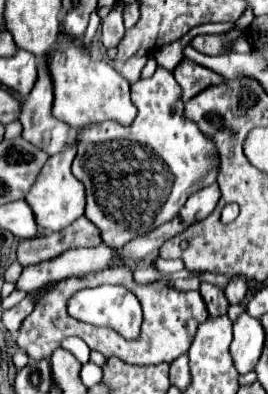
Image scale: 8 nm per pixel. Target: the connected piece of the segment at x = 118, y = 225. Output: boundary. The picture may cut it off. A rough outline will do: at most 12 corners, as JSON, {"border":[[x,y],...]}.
{"border":[[174,75],[76,133],[86,217],[120,249],[218,169]]}

